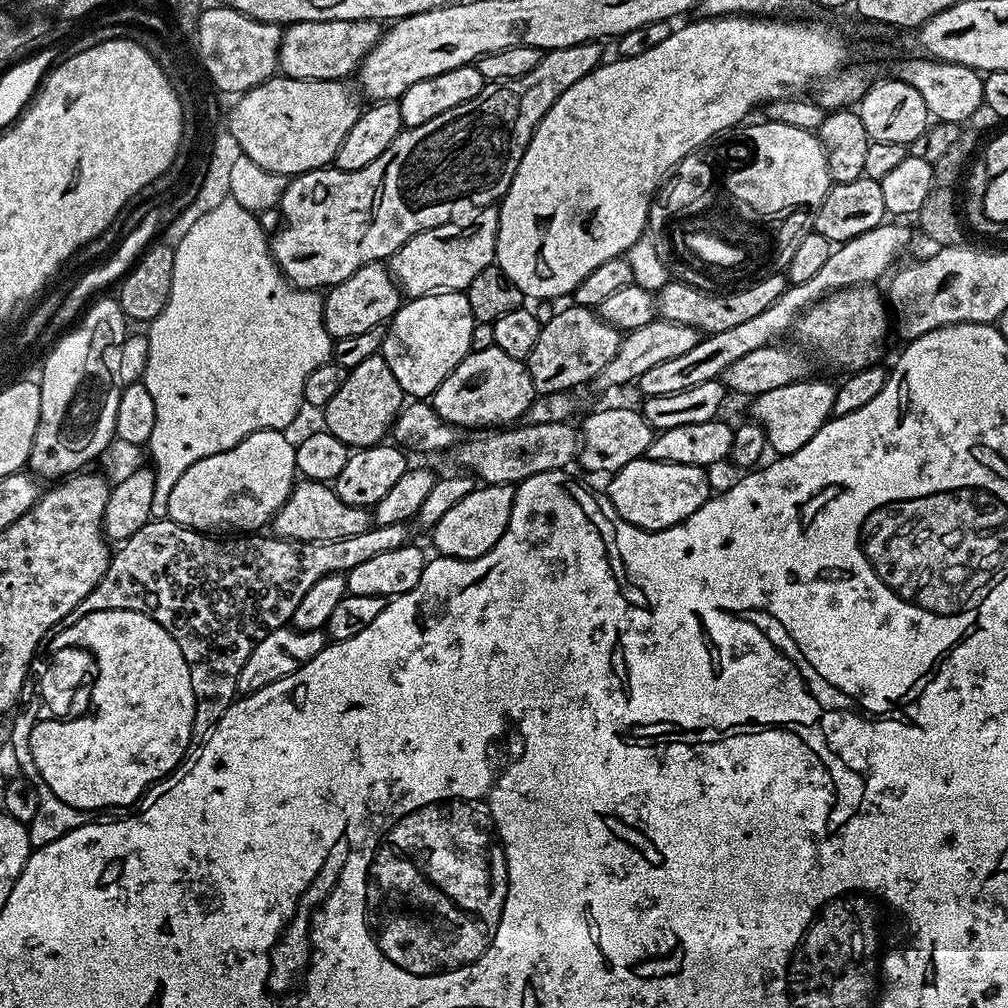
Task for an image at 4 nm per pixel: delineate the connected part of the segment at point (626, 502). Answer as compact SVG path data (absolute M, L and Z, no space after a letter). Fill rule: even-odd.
M641 458L611 473L606 495L614 510L626 522L647 532L666 530L694 514L698 506L708 501L708 475L705 469L689 464L654 462Z

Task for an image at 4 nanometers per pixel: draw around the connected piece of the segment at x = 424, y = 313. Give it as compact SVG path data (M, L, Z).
M435 292L405 299L384 334L382 355L405 397L431 398L468 356L477 320L464 292Z

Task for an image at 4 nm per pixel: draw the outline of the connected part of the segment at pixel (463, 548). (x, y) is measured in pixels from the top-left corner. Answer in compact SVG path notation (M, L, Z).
M484 484L477 486L462 502L458 502L447 514L442 514L430 530L432 544L441 556L473 560L486 554L502 538L510 522L510 512L514 506L515 487L510 484Z

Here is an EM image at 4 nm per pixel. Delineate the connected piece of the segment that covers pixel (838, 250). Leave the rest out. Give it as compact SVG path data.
M885 222L874 230L866 230L866 234L858 234L854 238L835 245L826 258L822 270L809 278L807 282L788 284L784 292L774 302L774 306L766 306L762 314L750 318L750 322L742 322L730 330L722 330L722 334L705 335L687 354L678 358L669 358L667 362L658 362L646 374L642 374L638 381L641 397L661 396L662 394L678 394L678 390L690 390L690 386L702 386L702 382L719 380L722 370L730 366L730 362L745 357L752 350L758 350L767 344L775 344L788 327L799 321L801 312L806 311L811 304L823 300L829 292L839 292L842 288L859 288L871 285L896 260L896 255L903 250L911 238L912 232L903 228L900 222Z

